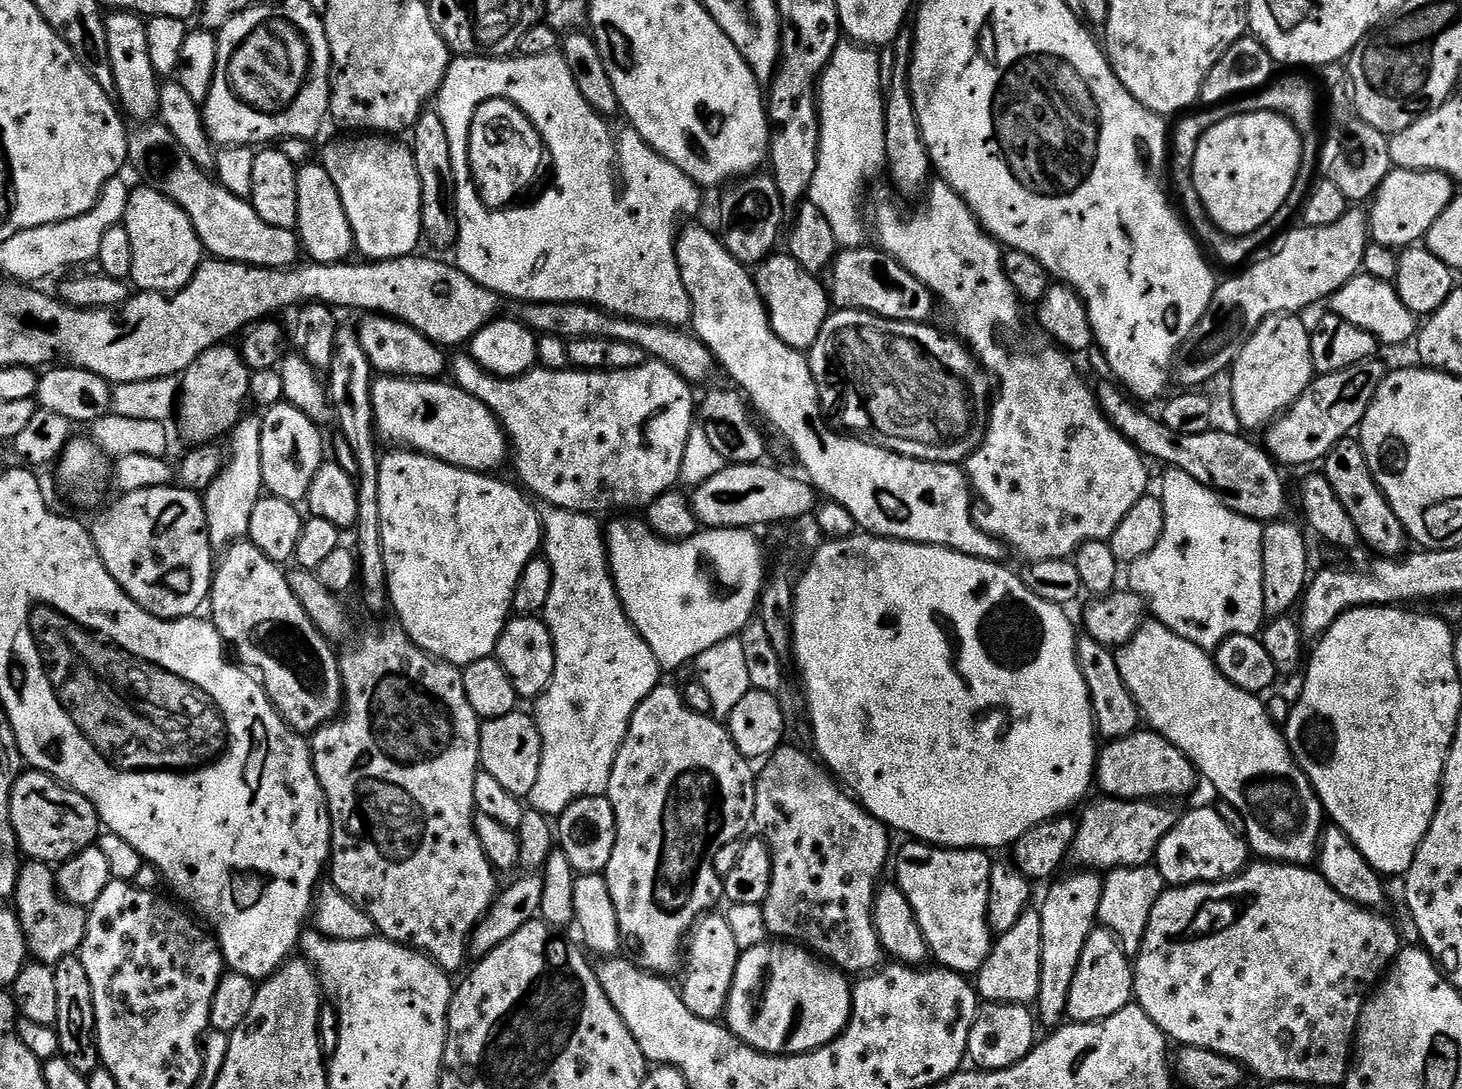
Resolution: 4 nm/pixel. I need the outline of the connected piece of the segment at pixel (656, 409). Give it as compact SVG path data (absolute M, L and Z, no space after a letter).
M464 354L453 364L451 361L450 376L456 387L466 390L496 415L508 438L510 460L516 463L519 483L533 497L541 496L545 505L589 514L611 508L644 510L654 498L680 484L682 454L686 454L686 438L694 427L698 404L692 401L693 385L660 360L649 359L637 368L617 372L551 372L537 367L525 376L502 380L478 366L472 355Z

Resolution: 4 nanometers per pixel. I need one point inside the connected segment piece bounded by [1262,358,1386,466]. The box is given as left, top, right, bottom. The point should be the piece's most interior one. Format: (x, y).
(1331, 409)

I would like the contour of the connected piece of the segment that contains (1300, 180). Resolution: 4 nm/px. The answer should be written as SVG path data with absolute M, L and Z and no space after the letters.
M1319 135L1314 138L1303 138L1303 148L1304 148L1304 156L1300 161L1300 173L1298 174L1298 178L1294 182L1294 190L1290 194L1290 198L1288 199L1288 203L1282 205L1282 207L1278 210L1278 214L1274 214L1274 218L1270 218L1270 222L1268 224L1262 225L1258 230L1254 230L1250 234L1246 234L1245 236L1228 236L1225 232L1220 231L1219 228L1216 227L1215 224L1212 223L1208 218L1208 212L1205 211L1204 207L1200 205L1200 200L1195 196L1193 190L1179 190L1178 198L1180 198L1180 204L1184 207L1184 212L1182 211L1182 216L1185 221L1190 225L1191 231L1194 233L1197 241L1209 253L1213 252L1214 255L1217 256L1218 259L1221 260L1224 264L1240 264L1243 265L1245 261L1244 259L1247 256L1255 257L1263 244L1268 244L1272 239L1275 238L1276 235L1279 237L1281 233L1285 231L1289 227L1288 219L1292 216L1292 208L1299 209L1302 204L1302 198L1307 197L1310 191L1310 185L1313 183L1314 175L1312 176L1312 171L1315 173L1318 168L1318 157L1320 154L1320 149L1322 147L1322 140Z

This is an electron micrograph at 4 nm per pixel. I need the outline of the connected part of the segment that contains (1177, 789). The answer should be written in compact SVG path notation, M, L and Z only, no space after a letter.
M1137 730L1131 736L1105 743L1096 758L1095 783L1105 797L1121 800L1163 801L1164 796L1188 796L1196 788L1196 768L1166 738L1151 730Z

